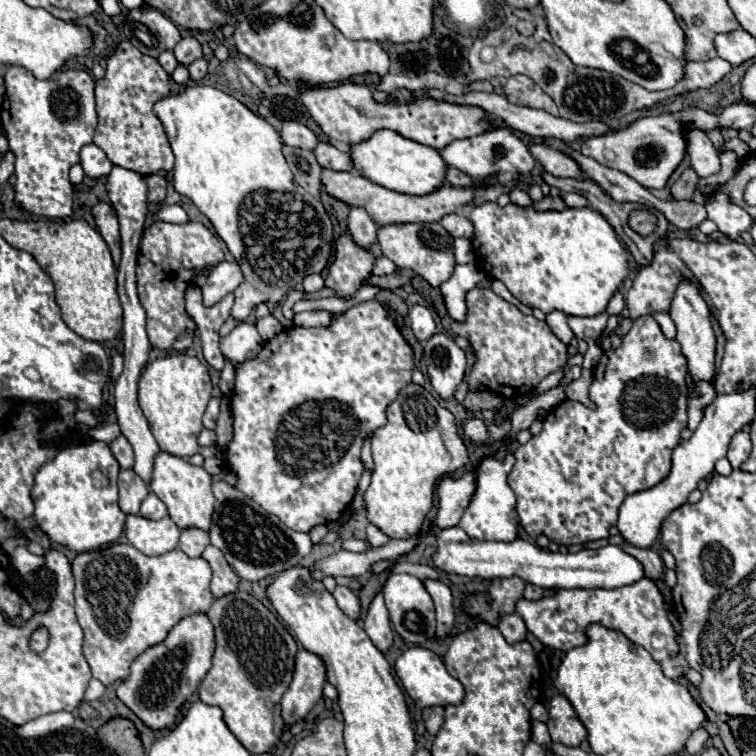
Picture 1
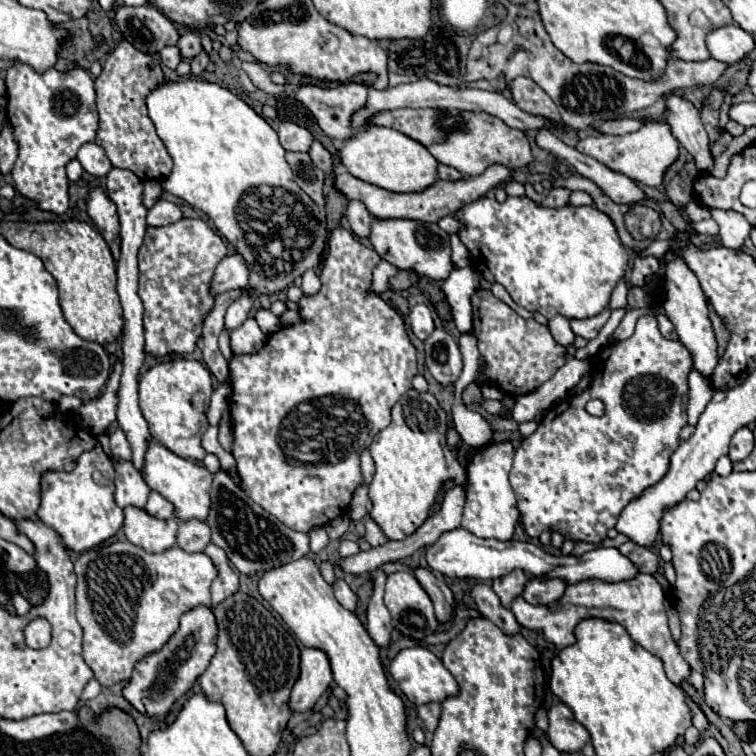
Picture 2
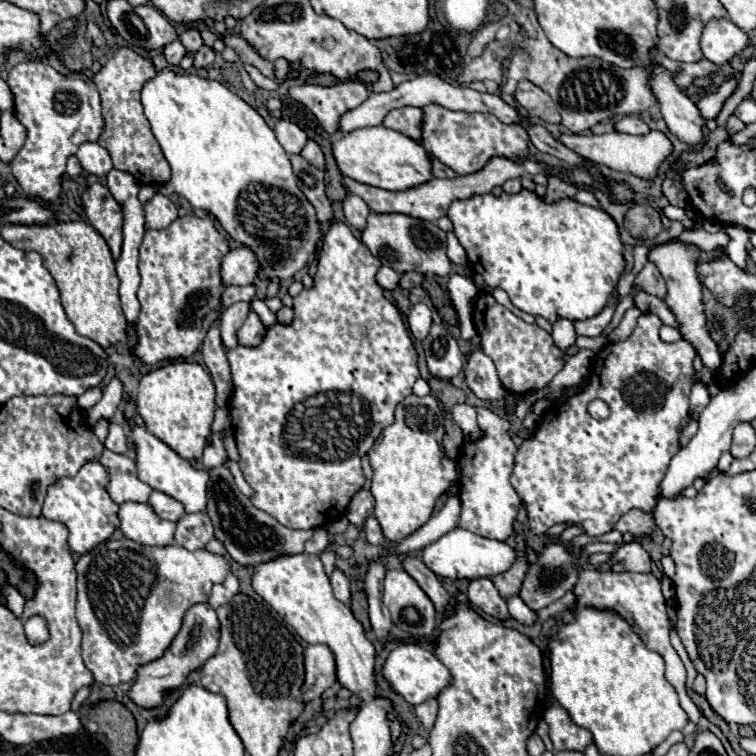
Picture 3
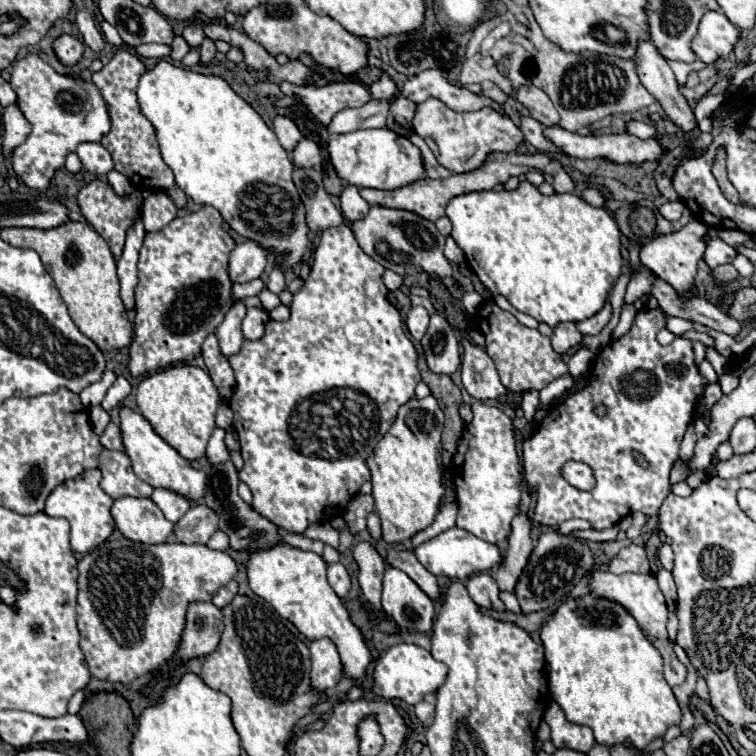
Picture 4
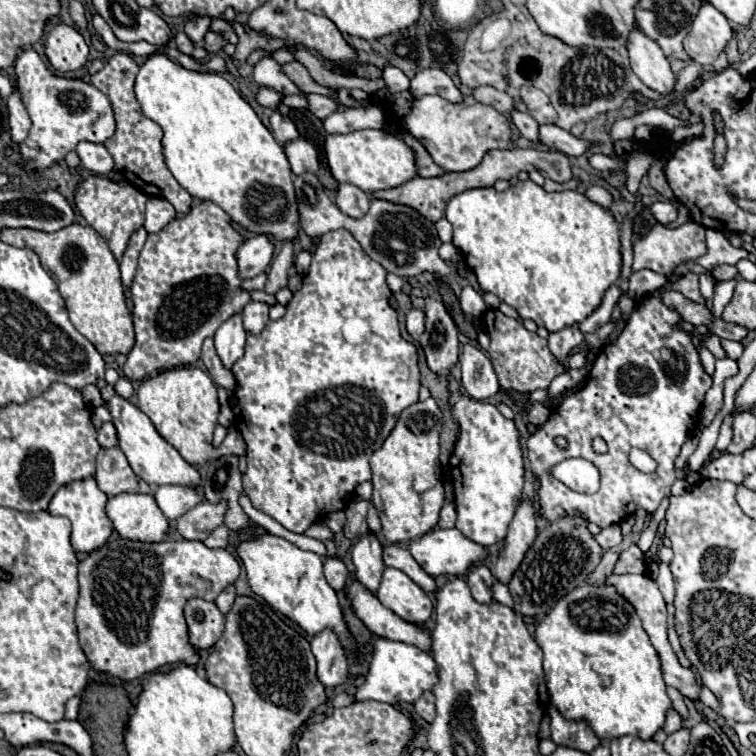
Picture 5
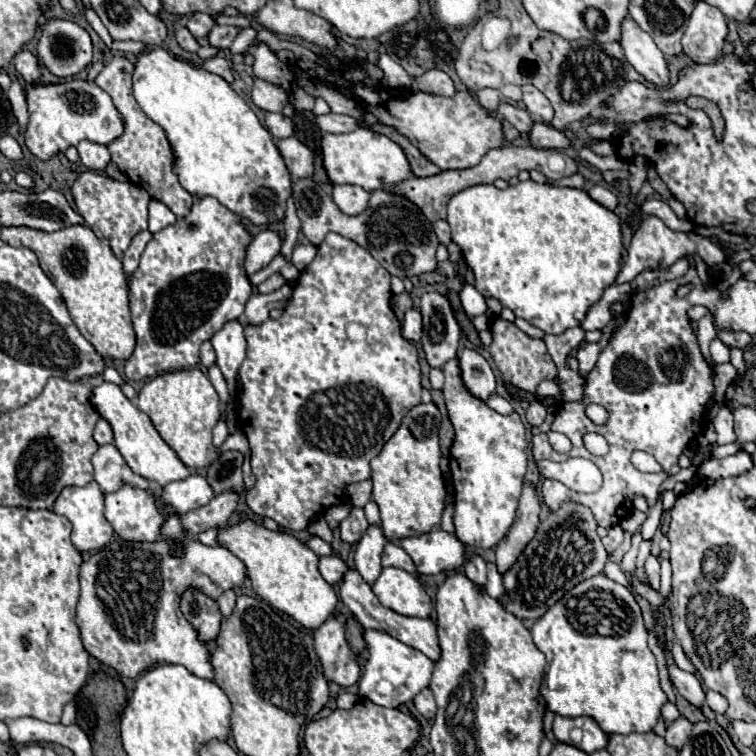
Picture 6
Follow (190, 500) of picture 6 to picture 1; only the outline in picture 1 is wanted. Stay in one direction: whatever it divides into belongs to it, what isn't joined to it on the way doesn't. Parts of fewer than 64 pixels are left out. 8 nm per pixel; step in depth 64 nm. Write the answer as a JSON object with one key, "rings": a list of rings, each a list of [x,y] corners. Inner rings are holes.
{"rings":[[[150,492],[148,498],[142,502],[140,514],[142,514],[144,518],[150,518],[150,520],[160,520],[160,518],[168,516],[166,504],[162,504],[162,500],[160,500],[158,496],[154,496],[154,492]]]}

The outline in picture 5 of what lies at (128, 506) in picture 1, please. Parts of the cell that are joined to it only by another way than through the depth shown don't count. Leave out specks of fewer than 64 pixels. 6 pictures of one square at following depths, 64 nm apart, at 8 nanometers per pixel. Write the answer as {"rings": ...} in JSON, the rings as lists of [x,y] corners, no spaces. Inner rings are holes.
{"rings":[[[100,448],[96,460],[96,482],[108,496],[120,492],[150,492],[150,486],[142,478],[134,476],[120,448]]]}

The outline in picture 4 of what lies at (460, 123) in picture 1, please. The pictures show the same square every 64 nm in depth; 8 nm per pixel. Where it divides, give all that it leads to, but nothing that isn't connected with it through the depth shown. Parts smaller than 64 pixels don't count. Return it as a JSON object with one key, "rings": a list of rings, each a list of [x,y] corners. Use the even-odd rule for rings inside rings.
{"rings":[[[280,82],[280,90],[286,96],[298,98],[322,124],[328,124],[332,116],[344,108],[362,106],[368,102],[368,88],[358,84],[358,92],[348,82],[334,82],[328,86],[294,86],[290,82]],[[406,96],[394,98],[388,114],[388,128],[398,134],[410,134],[412,132],[410,120],[414,112],[416,112],[416,104],[412,100],[406,100]]]}

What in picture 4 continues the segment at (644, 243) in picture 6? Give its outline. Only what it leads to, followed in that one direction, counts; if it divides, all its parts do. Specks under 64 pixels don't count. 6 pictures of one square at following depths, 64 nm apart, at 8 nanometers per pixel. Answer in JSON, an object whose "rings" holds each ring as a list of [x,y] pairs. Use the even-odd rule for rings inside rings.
{"rings":[[[694,218],[678,232],[656,234],[652,240],[640,246],[640,254],[638,254],[640,264],[650,268],[654,274],[658,274],[658,278],[666,280],[670,286],[674,286],[680,294],[690,296],[690,288],[694,286],[694,276],[696,276],[696,264],[704,256],[704,250],[706,250],[706,242],[704,242],[706,230],[708,226]]]}

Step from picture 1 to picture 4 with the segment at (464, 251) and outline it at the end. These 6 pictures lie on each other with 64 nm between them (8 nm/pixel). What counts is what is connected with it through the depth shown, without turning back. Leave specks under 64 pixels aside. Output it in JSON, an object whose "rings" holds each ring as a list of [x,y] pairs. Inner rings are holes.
{"rings":[[[448,238],[446,240],[446,248],[444,248],[444,256],[450,260],[450,262],[454,262],[454,264],[458,264],[458,262],[464,262],[464,252],[454,244],[454,240],[452,238]]]}

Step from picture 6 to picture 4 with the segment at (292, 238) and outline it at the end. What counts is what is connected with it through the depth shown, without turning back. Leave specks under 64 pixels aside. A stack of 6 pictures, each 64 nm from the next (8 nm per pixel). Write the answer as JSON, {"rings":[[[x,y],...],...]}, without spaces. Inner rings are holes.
{"rings":[[[274,266],[270,276],[268,276],[268,282],[266,282],[266,288],[274,294],[280,294],[284,288],[286,288],[286,282],[284,282],[284,272],[280,266]]]}

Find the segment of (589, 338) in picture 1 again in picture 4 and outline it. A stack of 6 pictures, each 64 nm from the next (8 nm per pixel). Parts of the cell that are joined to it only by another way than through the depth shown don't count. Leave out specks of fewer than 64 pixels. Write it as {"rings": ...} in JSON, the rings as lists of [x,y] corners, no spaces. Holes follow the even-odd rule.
{"rings":[[[606,300],[604,308],[602,308],[600,312],[596,312],[596,314],[594,314],[592,318],[588,318],[588,320],[578,322],[576,328],[578,328],[582,334],[598,334],[598,332],[608,324],[610,318],[612,318],[612,306],[610,306],[610,302]]]}

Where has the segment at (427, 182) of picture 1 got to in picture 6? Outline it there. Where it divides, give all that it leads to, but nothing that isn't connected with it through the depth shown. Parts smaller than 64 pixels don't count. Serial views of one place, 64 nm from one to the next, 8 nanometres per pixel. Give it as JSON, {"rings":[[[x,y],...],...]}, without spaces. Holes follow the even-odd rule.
{"rings":[[[356,128],[346,134],[324,134],[322,138],[322,164],[332,184],[358,184],[366,192],[378,188],[392,188],[406,180],[412,172],[402,148],[390,138],[366,128]]]}

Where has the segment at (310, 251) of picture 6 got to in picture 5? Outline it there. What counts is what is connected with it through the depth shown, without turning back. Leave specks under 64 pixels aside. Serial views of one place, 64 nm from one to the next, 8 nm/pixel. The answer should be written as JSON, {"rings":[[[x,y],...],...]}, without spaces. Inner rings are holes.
{"rings":[[[300,250],[296,254],[296,260],[294,260],[294,268],[300,276],[304,276],[308,272],[308,266],[310,266],[310,260],[312,260],[312,254],[308,250]]]}

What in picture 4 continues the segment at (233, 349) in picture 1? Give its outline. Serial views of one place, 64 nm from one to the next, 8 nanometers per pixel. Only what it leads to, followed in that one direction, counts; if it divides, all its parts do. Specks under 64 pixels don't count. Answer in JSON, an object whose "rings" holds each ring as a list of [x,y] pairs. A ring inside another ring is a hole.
{"rings":[[[248,308],[244,320],[242,320],[242,332],[244,338],[256,340],[264,332],[264,324],[268,322],[268,312],[264,308]]]}

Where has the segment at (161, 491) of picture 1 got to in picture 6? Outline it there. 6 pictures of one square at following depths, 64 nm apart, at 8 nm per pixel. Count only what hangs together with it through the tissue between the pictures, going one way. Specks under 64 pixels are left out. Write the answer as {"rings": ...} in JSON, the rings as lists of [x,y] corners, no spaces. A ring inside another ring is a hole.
{"rings":[[[102,382],[100,386],[94,388],[90,402],[94,404],[96,412],[112,426],[114,430],[114,444],[120,450],[122,458],[126,464],[140,476],[154,480],[154,482],[174,482],[174,480],[184,480],[190,470],[180,462],[180,458],[174,454],[174,450],[160,438],[156,428],[152,426],[150,418],[138,410],[120,390],[120,386],[112,382]]]}

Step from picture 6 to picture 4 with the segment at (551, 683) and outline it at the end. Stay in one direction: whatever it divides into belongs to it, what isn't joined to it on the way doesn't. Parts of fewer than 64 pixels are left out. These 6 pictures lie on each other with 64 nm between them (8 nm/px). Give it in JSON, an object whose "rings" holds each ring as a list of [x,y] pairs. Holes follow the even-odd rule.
{"rings":[[[592,594],[568,598],[560,602],[556,612],[544,622],[540,628],[540,640],[546,654],[552,698],[570,722],[590,726],[598,744],[614,746],[630,740],[636,748],[644,750],[656,736],[664,736],[668,726],[680,722],[678,702],[662,676],[662,656],[650,640],[646,640],[638,622],[626,612],[626,608],[622,608],[622,604]]]}

